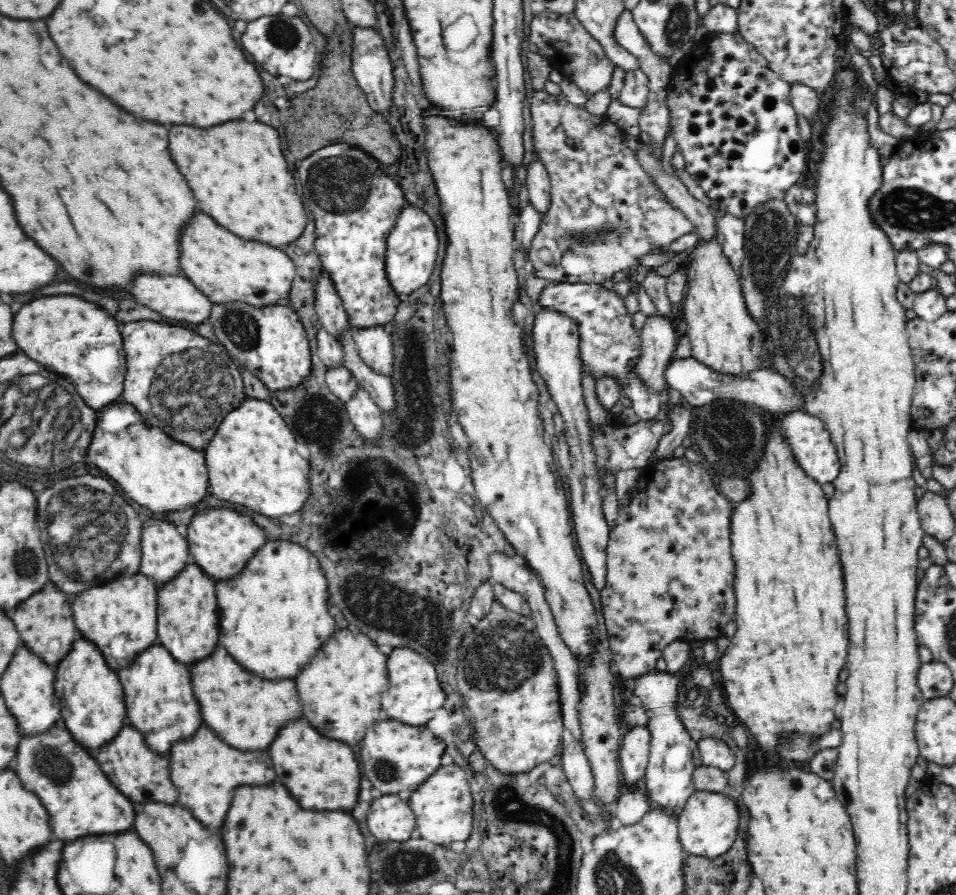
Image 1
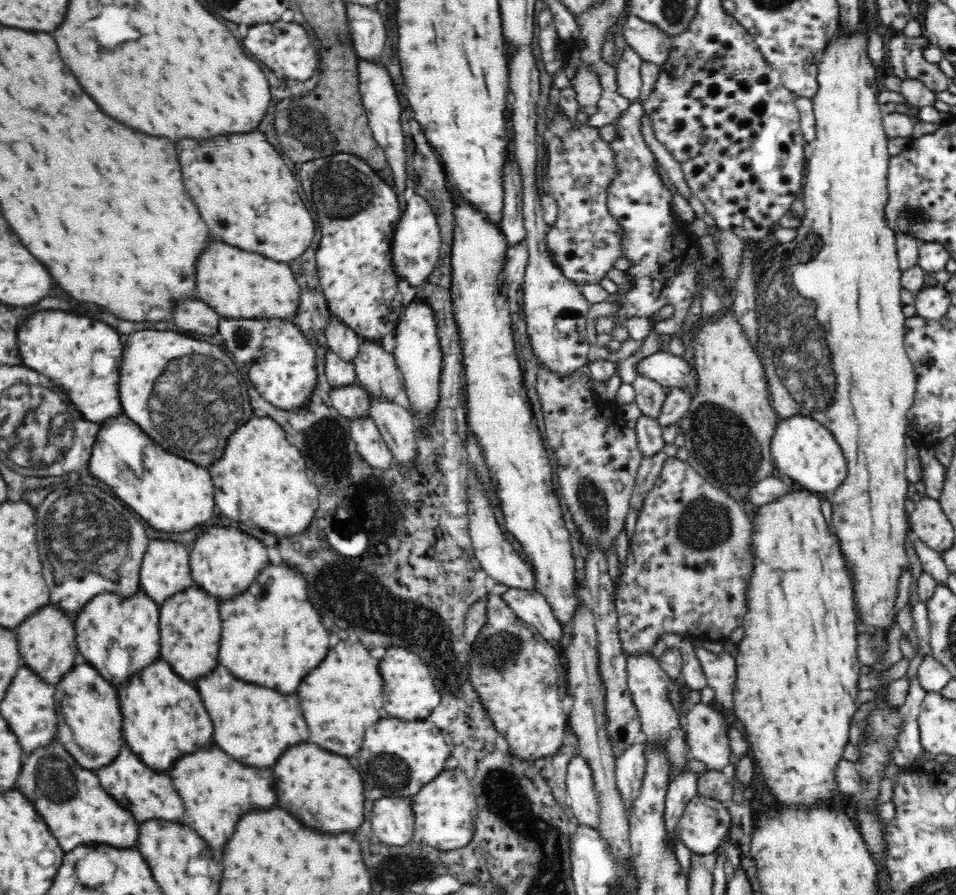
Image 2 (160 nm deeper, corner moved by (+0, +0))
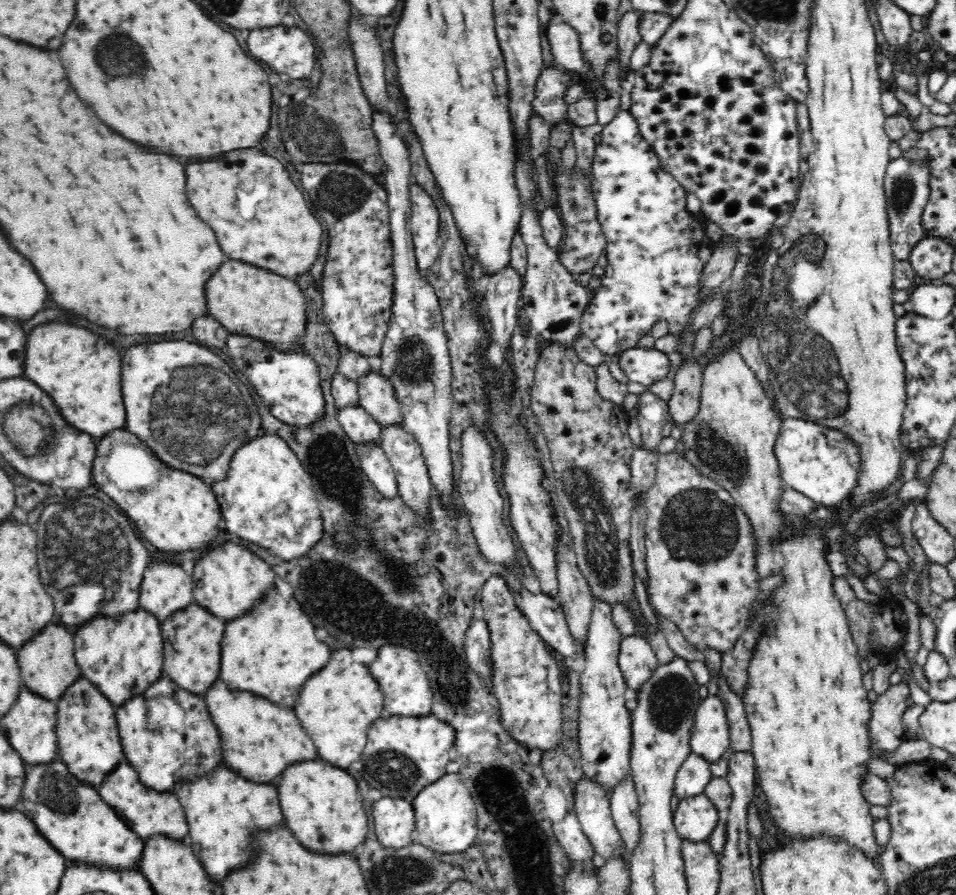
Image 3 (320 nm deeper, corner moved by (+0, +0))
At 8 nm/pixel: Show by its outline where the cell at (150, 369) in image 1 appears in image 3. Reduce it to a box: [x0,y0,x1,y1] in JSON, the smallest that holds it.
[122,340,265,486]

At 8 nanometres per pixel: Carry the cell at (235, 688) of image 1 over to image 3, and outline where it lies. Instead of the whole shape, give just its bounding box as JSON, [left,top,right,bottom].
[205,680,316,784]

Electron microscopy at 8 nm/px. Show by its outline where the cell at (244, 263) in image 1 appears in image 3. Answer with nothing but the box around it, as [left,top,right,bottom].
[208,260,307,354]

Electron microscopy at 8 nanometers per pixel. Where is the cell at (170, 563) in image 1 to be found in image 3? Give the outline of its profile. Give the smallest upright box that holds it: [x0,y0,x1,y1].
[139,562,192,624]

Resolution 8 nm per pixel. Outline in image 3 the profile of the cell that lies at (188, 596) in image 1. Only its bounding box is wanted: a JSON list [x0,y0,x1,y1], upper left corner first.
[160,602,226,694]

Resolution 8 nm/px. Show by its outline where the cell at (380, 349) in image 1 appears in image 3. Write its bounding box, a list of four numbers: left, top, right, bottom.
[357,372,403,429]

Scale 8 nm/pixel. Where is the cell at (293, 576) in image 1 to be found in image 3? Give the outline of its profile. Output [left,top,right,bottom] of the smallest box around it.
[220,587,330,708]

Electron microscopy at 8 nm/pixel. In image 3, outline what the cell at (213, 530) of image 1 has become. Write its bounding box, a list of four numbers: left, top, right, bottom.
[191,542,275,622]

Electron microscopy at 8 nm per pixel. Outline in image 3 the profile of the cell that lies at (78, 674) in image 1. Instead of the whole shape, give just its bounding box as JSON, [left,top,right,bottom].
[57,677,125,787]

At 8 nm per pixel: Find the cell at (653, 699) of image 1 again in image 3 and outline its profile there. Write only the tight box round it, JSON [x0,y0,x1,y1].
[618,634,659,690]

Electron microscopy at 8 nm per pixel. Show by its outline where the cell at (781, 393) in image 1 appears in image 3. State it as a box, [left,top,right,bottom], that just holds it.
[615,348,671,386]

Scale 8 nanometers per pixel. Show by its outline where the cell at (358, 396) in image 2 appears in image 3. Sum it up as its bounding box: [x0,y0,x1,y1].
[339,405,383,446]

